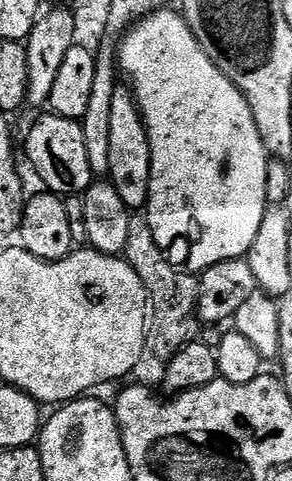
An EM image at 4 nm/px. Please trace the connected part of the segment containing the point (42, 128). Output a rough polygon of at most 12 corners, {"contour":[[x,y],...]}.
{"contour":[[50,111],[27,133],[46,188],[82,195],[93,180],[82,124]]}

